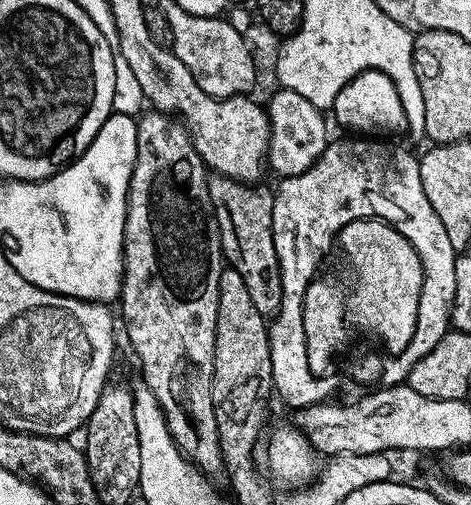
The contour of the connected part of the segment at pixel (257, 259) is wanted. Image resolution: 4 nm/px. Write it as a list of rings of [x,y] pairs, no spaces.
[[[216,173],[208,178],[207,188],[217,217],[224,260],[241,273],[257,313],[274,317],[281,309],[281,273],[273,243],[272,192]]]

